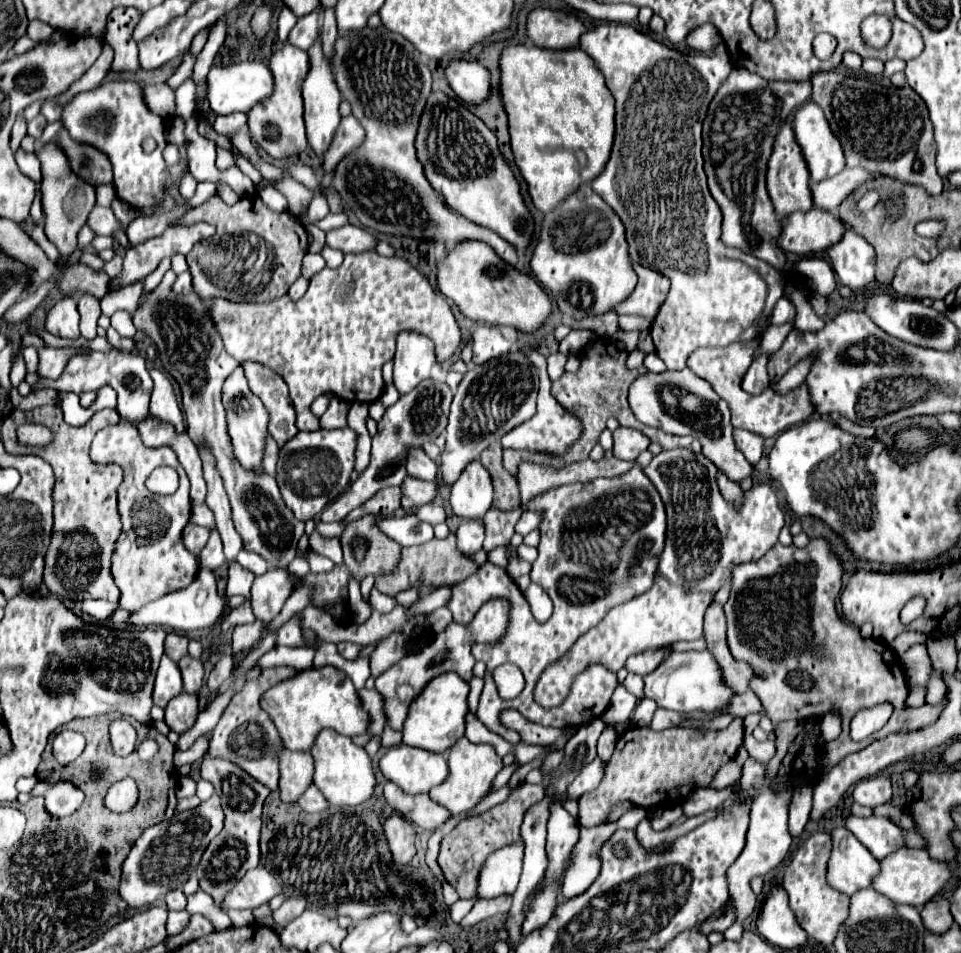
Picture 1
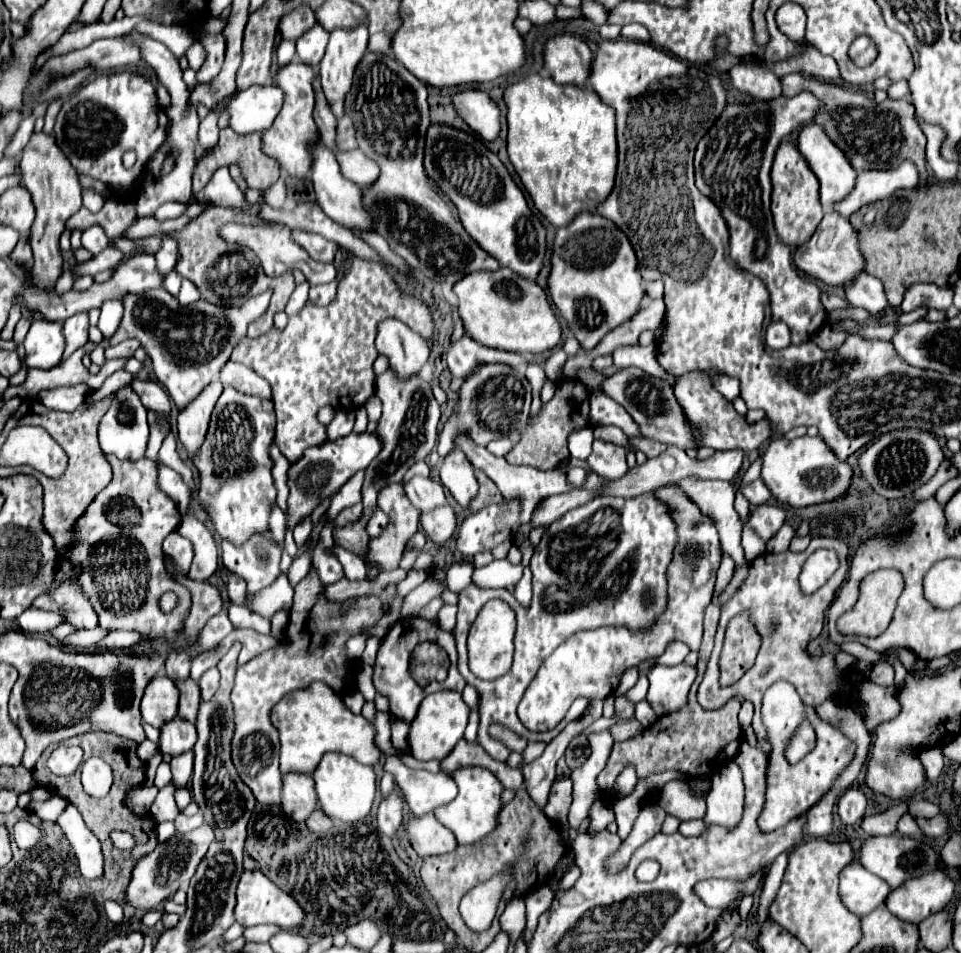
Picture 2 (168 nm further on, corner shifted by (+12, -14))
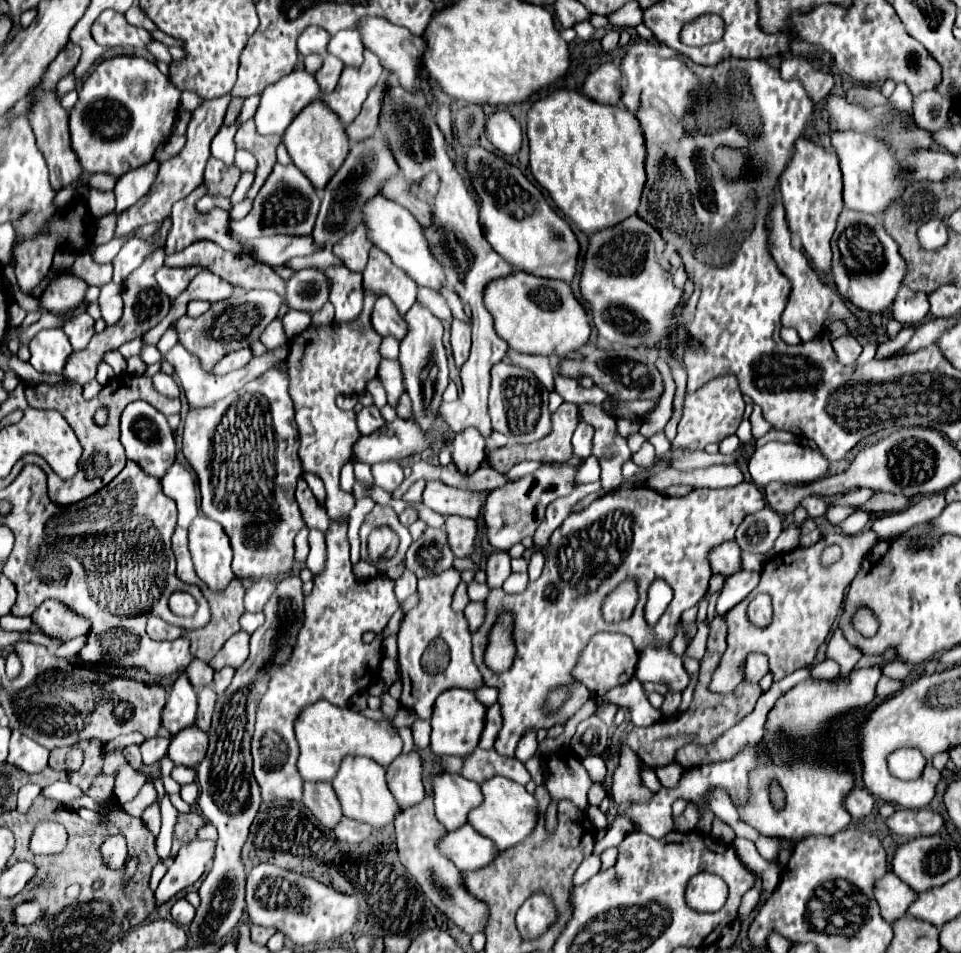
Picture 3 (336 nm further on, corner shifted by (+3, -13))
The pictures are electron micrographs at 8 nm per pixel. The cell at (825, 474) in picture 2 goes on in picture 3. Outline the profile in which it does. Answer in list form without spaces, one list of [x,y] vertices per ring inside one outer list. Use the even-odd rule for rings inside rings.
[[[768,442],[766,446],[758,448],[748,464],[748,470],[752,474],[752,480],[758,486],[764,486],[768,482],[784,482],[784,484],[812,484],[826,476],[830,468],[828,458],[820,450],[812,450],[808,444],[792,444],[792,442]]]

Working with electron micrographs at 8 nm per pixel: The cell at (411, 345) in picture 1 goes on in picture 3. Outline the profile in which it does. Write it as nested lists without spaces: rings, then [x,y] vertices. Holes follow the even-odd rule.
[[[378,296],[374,312],[372,312],[372,326],[380,336],[394,336],[402,340],[408,334],[408,324],[392,304],[388,296]]]

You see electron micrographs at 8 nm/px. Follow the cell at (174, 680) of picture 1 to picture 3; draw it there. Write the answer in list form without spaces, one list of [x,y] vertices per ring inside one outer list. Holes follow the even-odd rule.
[[[180,674],[166,696],[166,704],[162,710],[162,726],[170,734],[176,734],[178,730],[192,726],[196,720],[196,708],[198,708],[196,692],[188,678]]]

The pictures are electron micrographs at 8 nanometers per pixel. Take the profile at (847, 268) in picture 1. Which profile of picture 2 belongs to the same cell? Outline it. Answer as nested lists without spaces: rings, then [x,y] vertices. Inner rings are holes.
[[[867,273],[859,275],[859,279],[851,287],[845,287],[845,295],[851,305],[863,307],[871,315],[885,315],[885,311],[889,309],[883,283]]]

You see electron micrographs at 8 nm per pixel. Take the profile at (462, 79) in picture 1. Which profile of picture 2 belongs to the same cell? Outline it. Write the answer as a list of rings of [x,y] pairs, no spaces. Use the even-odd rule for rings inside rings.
[[[467,89],[453,95],[455,109],[459,117],[485,141],[495,141],[501,125],[499,125],[499,107],[497,103],[479,89]]]

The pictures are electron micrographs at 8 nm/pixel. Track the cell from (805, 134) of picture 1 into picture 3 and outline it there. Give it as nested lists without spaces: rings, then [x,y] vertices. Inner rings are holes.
[[[830,132],[830,144],[834,154],[838,156],[842,182],[844,182],[844,206],[858,212],[878,214],[882,212],[892,198],[900,190],[900,182],[896,180],[898,174],[898,158],[892,154],[884,142],[874,138],[872,134],[858,134],[858,132]]]

